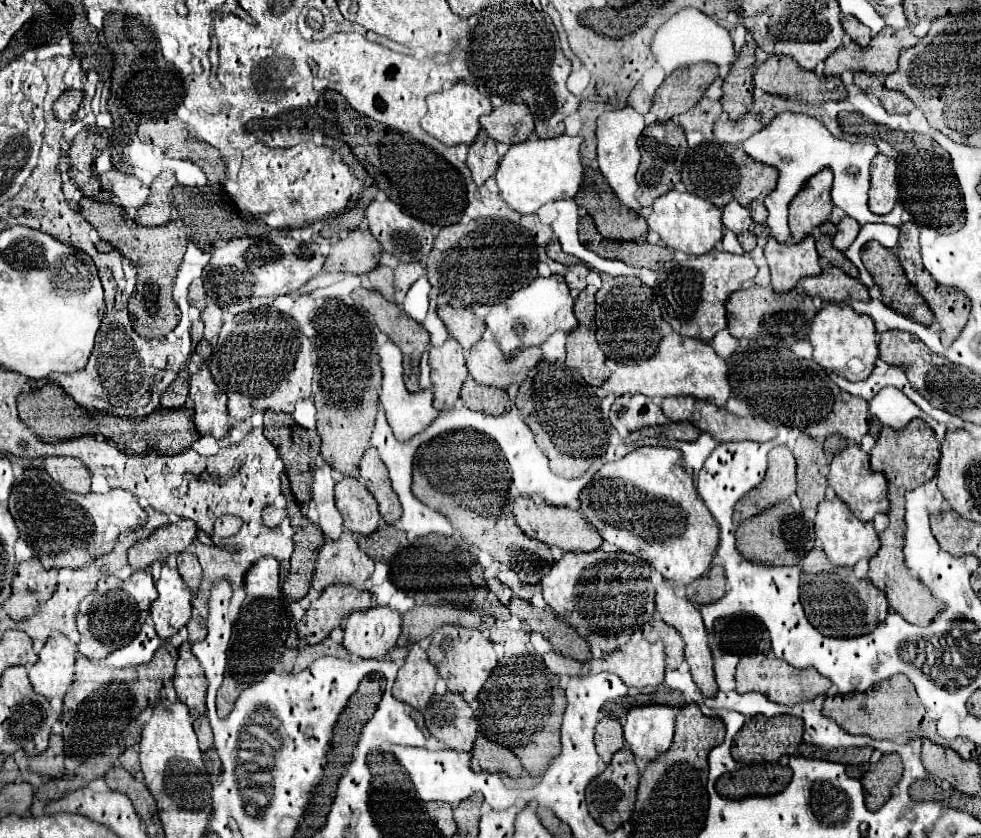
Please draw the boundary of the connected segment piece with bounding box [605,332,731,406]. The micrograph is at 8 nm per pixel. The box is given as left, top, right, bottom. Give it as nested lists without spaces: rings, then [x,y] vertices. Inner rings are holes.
[[[675,332],[661,340],[659,352],[653,358],[641,360],[635,366],[621,366],[615,374],[611,374],[611,378],[605,384],[609,384],[617,396],[623,394],[645,394],[649,398],[691,396],[697,400],[713,402],[715,406],[725,406],[725,402],[731,398],[731,384],[725,360],[707,342],[683,338]]]

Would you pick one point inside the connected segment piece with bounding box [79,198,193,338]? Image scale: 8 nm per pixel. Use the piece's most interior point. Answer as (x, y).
(157, 252)

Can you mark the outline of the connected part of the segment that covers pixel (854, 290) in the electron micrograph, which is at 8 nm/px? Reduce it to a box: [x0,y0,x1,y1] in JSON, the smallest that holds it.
[799,266,869,302]

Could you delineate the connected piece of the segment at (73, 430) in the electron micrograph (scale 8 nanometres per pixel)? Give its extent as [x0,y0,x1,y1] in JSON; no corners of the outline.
[19,384,199,456]

